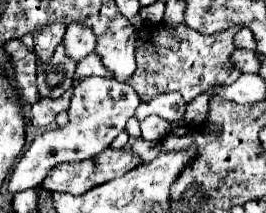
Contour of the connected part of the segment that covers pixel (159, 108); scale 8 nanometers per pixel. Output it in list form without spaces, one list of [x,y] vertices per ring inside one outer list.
[[[177,92],[167,94],[167,96],[155,96],[149,104],[145,104],[145,102],[139,104],[139,108],[135,110],[135,118],[143,120],[143,118],[155,114],[155,116],[165,118],[167,122],[175,122],[185,116],[185,106],[187,106],[187,102]]]

